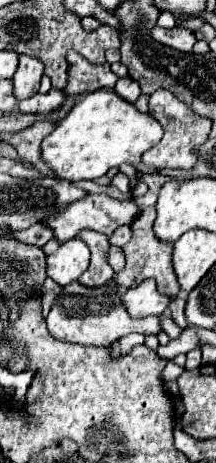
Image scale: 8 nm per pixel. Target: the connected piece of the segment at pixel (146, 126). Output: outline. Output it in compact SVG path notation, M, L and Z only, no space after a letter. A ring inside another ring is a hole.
M98 89L82 97L70 113L56 125L56 129L42 141L42 159L56 171L58 177L68 181L98 179L112 167L130 163L142 173L157 171L142 164L142 153L156 147L164 135L162 125L152 113L142 113L134 103L122 99L116 91Z

